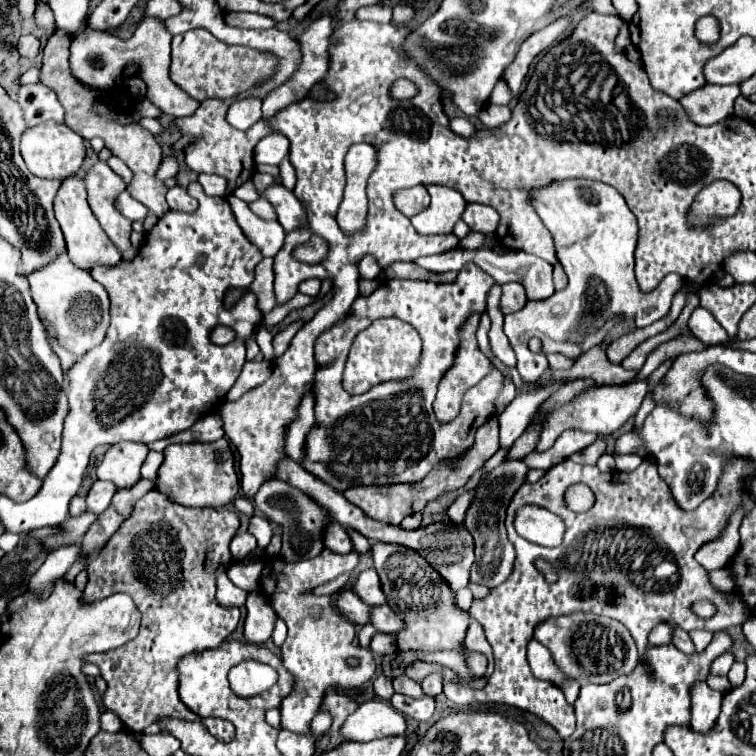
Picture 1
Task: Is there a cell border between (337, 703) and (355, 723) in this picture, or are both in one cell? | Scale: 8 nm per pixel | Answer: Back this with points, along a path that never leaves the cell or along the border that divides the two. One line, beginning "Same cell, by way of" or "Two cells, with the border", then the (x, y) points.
Two cells, with the border (346, 740), (344, 737), (341, 737), (339, 727), (357, 708), (358, 702)

